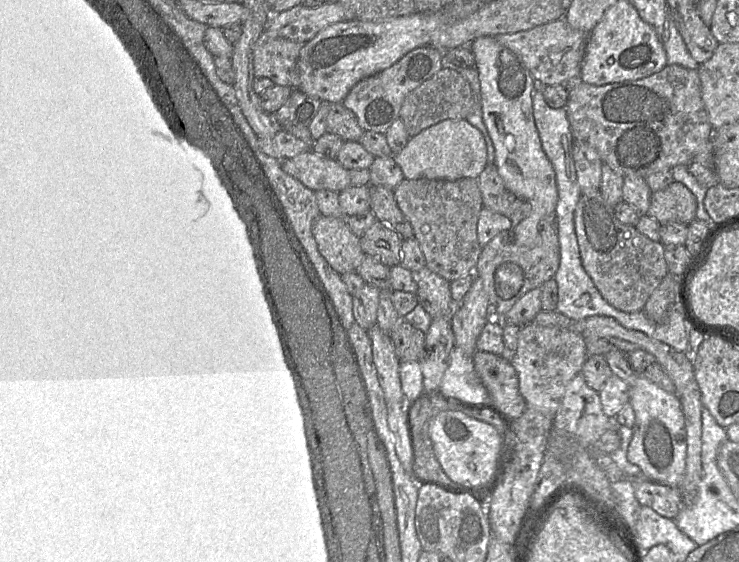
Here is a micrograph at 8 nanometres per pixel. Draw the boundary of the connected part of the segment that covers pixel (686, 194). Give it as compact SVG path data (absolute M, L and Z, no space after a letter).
M673 182L663 190L651 194L649 217L660 224L677 222L689 224L696 219L697 200L682 183Z

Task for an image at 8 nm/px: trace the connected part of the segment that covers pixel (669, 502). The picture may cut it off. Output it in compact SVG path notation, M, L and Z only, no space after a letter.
M655 481L633 482L635 497L641 506L648 506L662 517L675 519L682 508L682 496L677 486Z

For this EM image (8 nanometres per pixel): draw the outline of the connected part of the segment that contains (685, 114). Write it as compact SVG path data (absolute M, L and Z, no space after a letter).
M666 65L661 71L648 77L603 86L594 86L581 82L569 90L568 101L565 105L566 113L570 123L572 136L575 140L585 141L592 146L600 156L601 161L611 167L616 173L623 177L641 176L644 179L661 170L672 170L676 165L688 165L688 163L712 141L713 128L709 122L708 113L702 100L701 82L696 69L687 69L679 65Z

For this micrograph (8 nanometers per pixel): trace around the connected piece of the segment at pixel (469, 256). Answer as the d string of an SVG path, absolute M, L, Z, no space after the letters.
M478 177L458 180L405 178L394 188L394 197L413 228L429 269L448 282L474 272L482 250L477 225L484 207Z

